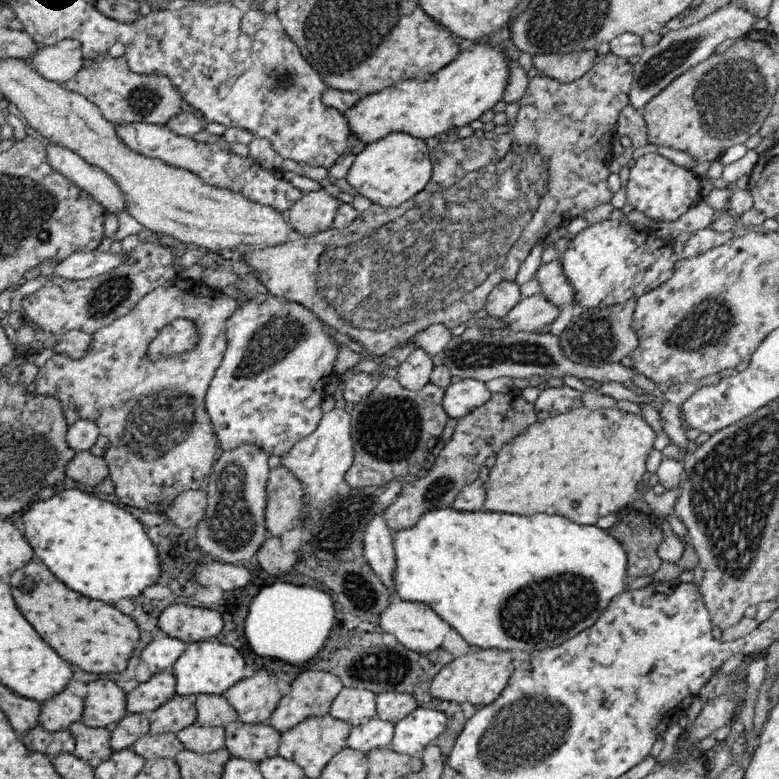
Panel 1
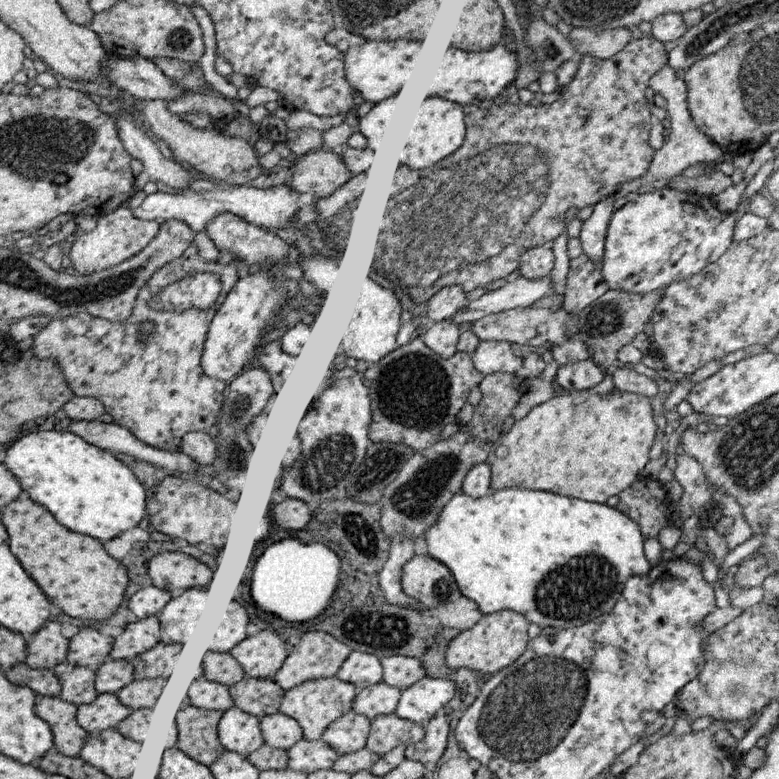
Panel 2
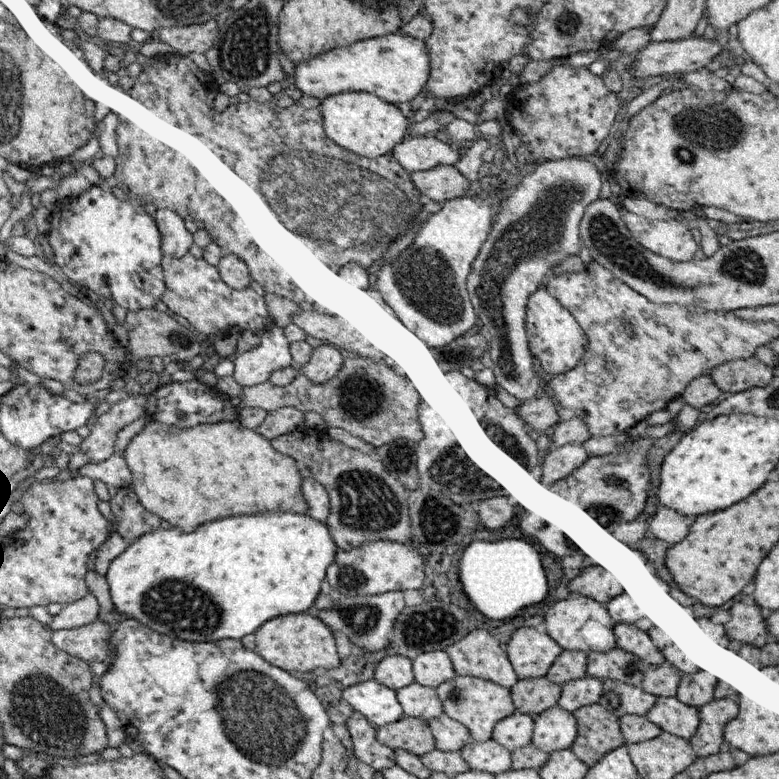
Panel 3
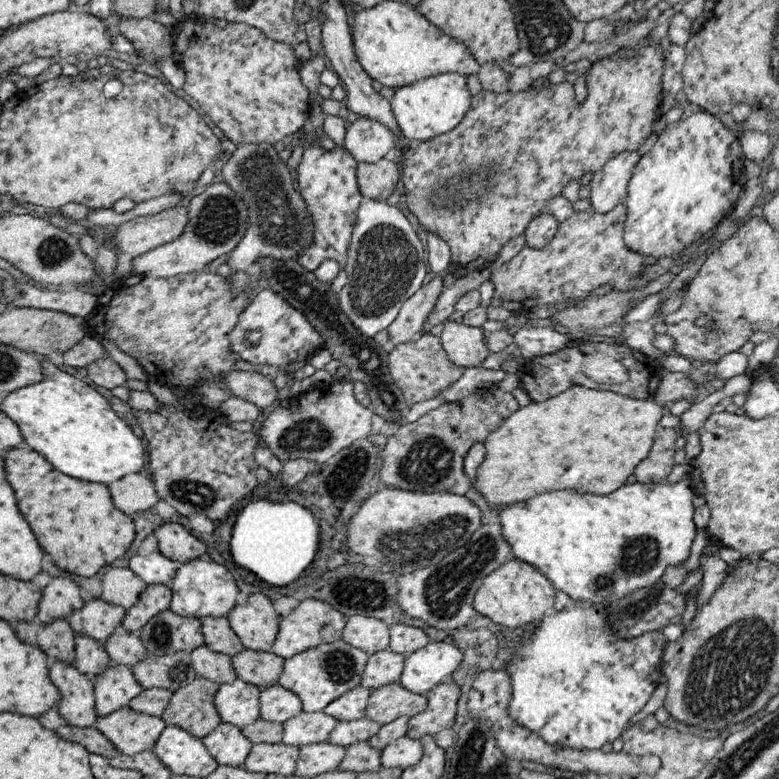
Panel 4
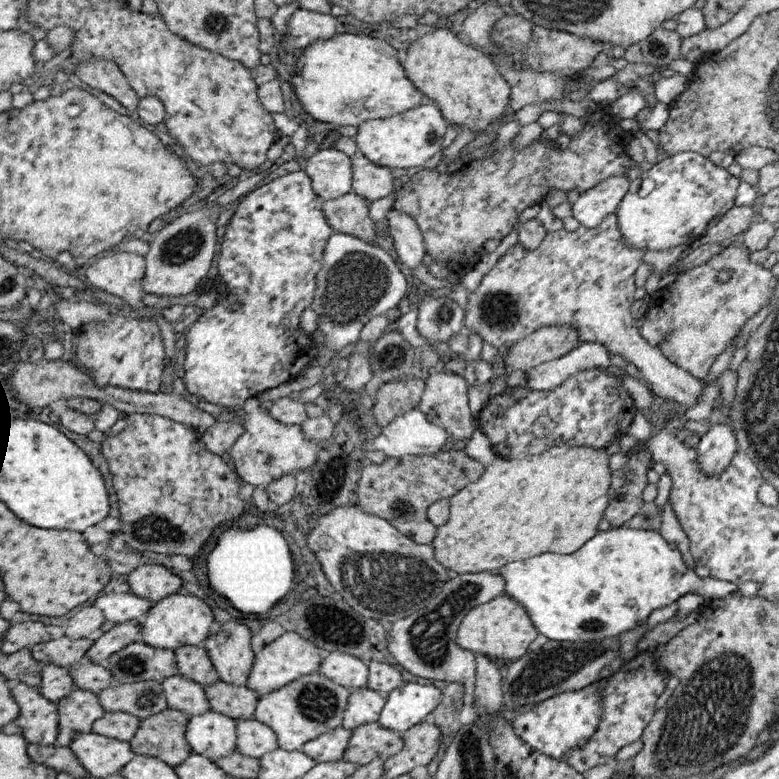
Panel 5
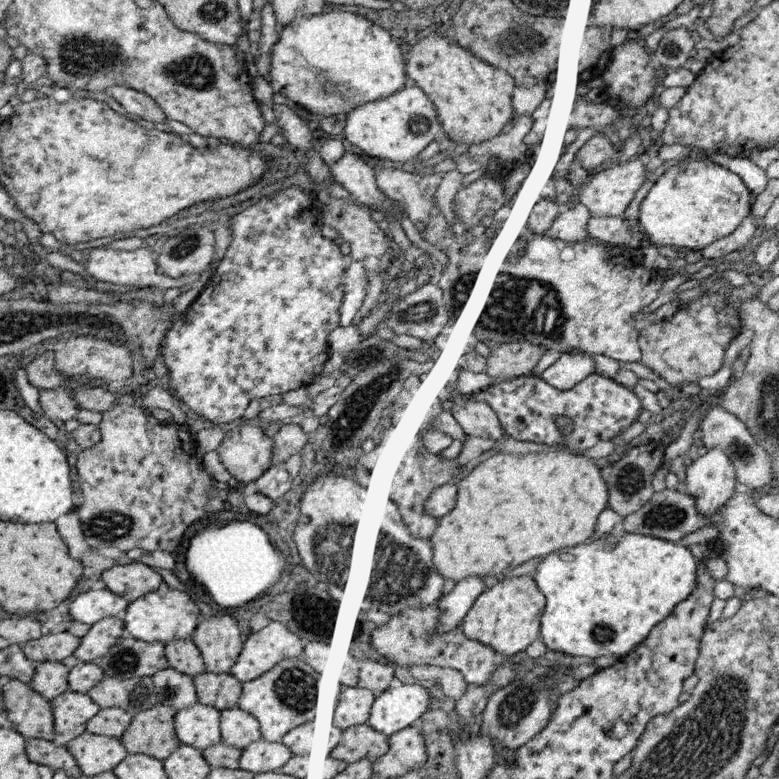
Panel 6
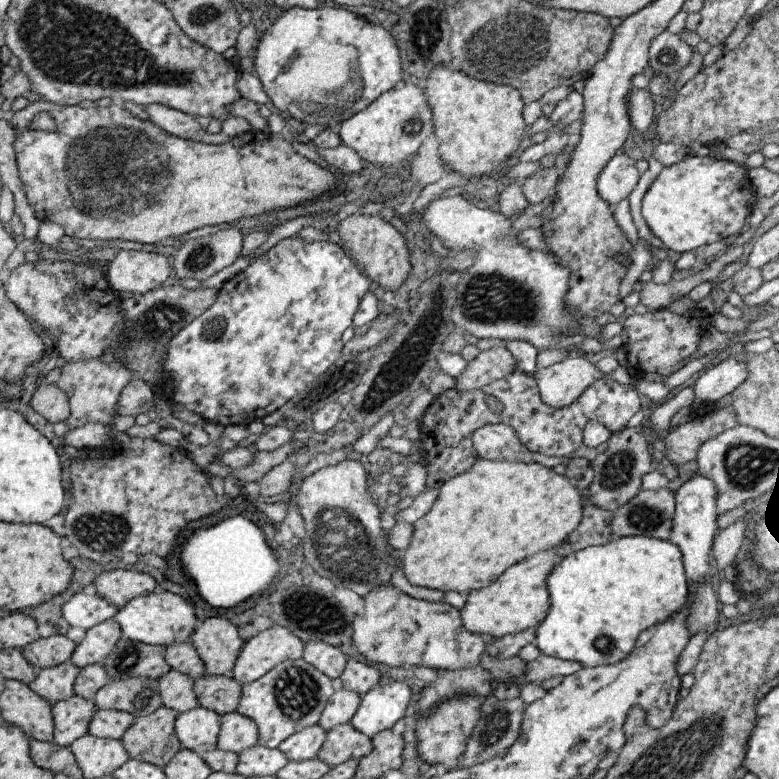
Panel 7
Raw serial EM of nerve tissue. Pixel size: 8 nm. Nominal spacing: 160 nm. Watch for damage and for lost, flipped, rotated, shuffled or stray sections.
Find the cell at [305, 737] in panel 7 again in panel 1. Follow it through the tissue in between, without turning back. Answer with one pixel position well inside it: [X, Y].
[349, 769]

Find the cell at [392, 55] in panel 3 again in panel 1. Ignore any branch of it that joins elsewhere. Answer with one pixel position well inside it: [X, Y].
[457, 95]

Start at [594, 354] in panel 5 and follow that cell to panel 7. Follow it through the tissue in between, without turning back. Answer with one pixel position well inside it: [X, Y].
[559, 385]

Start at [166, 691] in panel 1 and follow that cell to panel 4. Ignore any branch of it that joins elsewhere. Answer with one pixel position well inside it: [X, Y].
[156, 600]

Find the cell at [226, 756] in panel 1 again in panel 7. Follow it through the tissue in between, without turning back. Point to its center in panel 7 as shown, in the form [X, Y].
[153, 740]

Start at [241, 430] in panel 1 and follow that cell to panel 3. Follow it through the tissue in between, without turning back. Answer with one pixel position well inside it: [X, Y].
[553, 339]

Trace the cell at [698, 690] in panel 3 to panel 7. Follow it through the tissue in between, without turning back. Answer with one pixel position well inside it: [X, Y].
[57, 683]

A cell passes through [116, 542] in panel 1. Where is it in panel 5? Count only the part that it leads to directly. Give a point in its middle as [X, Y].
[40, 472]

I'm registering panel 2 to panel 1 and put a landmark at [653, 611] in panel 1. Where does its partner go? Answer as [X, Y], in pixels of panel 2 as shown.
[660, 586]

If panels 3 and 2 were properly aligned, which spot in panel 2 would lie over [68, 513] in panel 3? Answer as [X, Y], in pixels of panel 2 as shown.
[704, 494]

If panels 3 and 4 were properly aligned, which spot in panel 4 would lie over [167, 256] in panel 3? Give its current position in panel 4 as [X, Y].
[615, 218]

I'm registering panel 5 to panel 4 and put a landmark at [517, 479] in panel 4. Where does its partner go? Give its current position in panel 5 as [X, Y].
[490, 534]

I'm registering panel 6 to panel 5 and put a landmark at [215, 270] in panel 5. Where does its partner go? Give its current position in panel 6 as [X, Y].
[214, 265]

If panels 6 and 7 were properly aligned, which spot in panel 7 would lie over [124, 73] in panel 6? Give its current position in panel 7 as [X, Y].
[131, 75]

